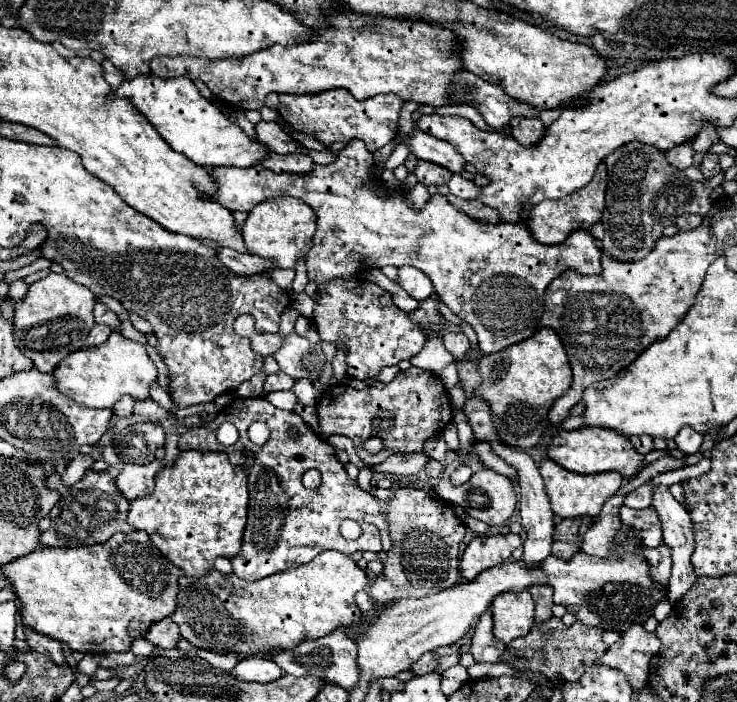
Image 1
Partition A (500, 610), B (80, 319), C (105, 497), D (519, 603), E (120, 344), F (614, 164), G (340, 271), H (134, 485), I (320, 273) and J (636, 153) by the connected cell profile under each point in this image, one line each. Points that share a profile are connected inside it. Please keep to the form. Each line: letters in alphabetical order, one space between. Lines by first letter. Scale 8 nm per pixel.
A D
B
C
E
F J
G I
H

